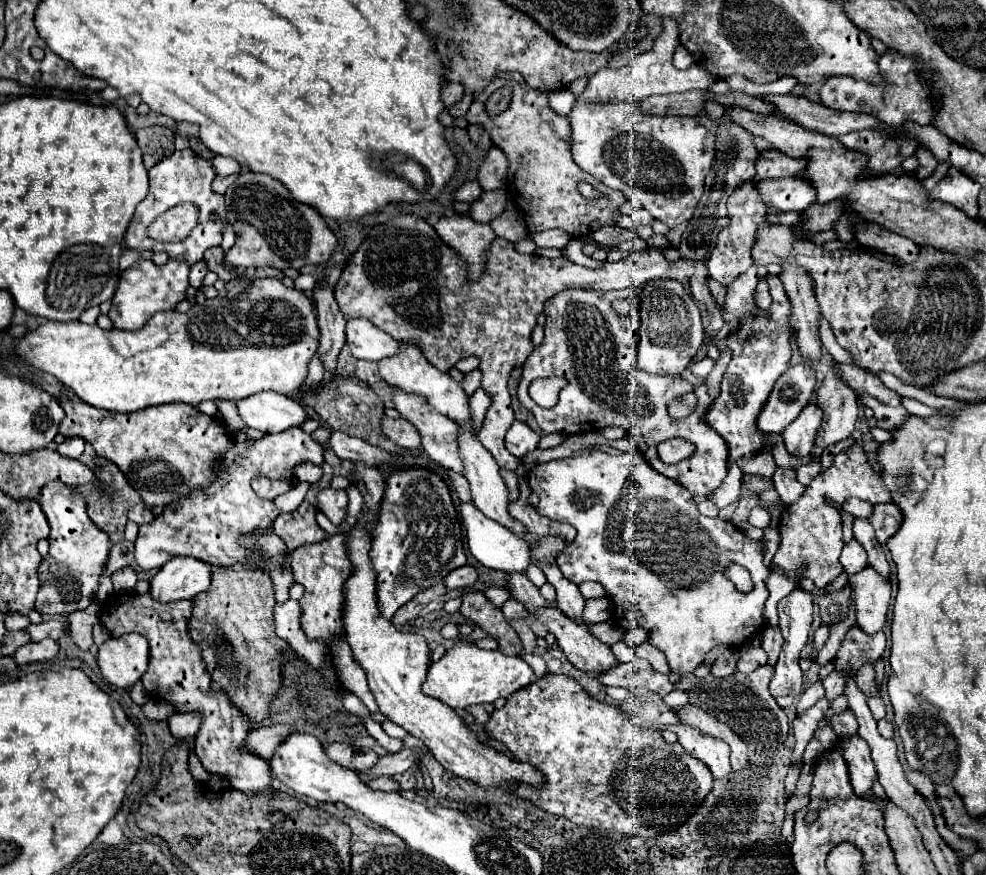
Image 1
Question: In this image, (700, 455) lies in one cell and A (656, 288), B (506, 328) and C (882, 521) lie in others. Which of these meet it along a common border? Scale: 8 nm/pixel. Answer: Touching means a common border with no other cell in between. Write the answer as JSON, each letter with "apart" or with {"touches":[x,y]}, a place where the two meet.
{"A":{"touches":[657,373]},"B":{"touches":[589,289]},"C":"apart"}

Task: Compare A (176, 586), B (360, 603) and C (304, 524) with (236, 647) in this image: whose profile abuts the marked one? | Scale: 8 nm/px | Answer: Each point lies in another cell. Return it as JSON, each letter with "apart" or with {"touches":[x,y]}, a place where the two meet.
{"A":{"touches":[206,588]},"B":"apart","C":"apart"}

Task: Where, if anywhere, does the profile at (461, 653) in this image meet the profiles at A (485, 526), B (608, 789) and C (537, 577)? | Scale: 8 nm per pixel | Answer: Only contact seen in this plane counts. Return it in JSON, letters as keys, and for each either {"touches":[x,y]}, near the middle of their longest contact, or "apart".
{"A":"apart","B":{"touches":[520,689]},"C":"apart"}

